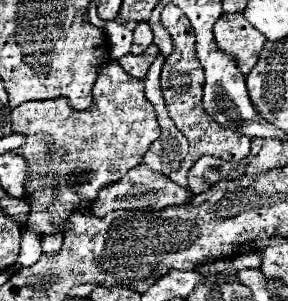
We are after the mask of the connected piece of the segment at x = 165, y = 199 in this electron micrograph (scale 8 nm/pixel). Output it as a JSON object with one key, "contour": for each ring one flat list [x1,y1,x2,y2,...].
{"contour":[[144,163,142,165,136,165,134,169,130,169,120,181,108,185,108,187,102,187,100,197,96,197,90,205,84,207,78,207,78,213,82,215,94,215,94,217,104,217,108,215,110,211,116,211,116,209,142,209,142,211,156,211,156,209,164,209,168,205,182,205,186,201,192,199,192,193,176,183,172,183,168,177,164,177,162,173,152,173]]}

